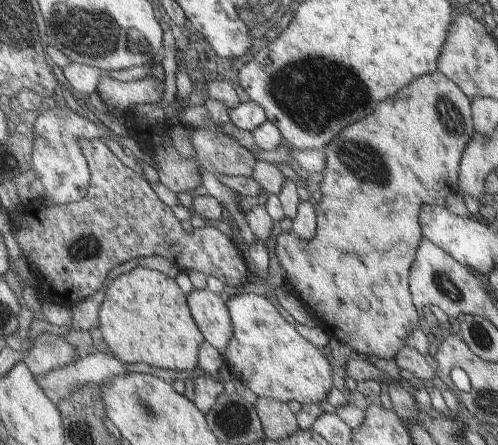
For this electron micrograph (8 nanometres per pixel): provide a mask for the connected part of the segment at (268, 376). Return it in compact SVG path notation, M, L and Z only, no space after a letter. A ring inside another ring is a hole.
M240 294L233 295L231 298L225 302L228 305L229 313L232 316L232 324L233 324L233 337L231 342L228 344L228 347L223 350L222 357L224 358L224 363L226 365L229 374L237 379L239 382L245 384L247 388L256 397L262 397L267 399L272 399L275 401L280 401L283 403L287 403L290 400L297 401L299 404L311 404L313 403L314 406L319 404L321 401L325 401L327 397L327 392L329 392L329 388L331 388L331 368L329 368L329 364L327 364L327 360L307 342L307 340L303 340L297 332L295 332L295 328L291 326L291 324L287 324L281 316L279 316L279 312L265 300L265 298L261 298L261 296L255 296L255 294Z

